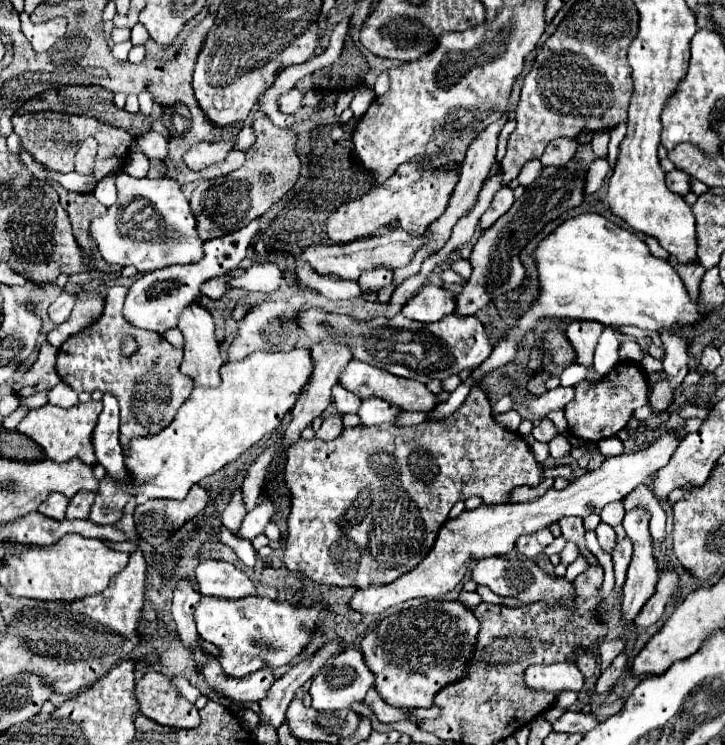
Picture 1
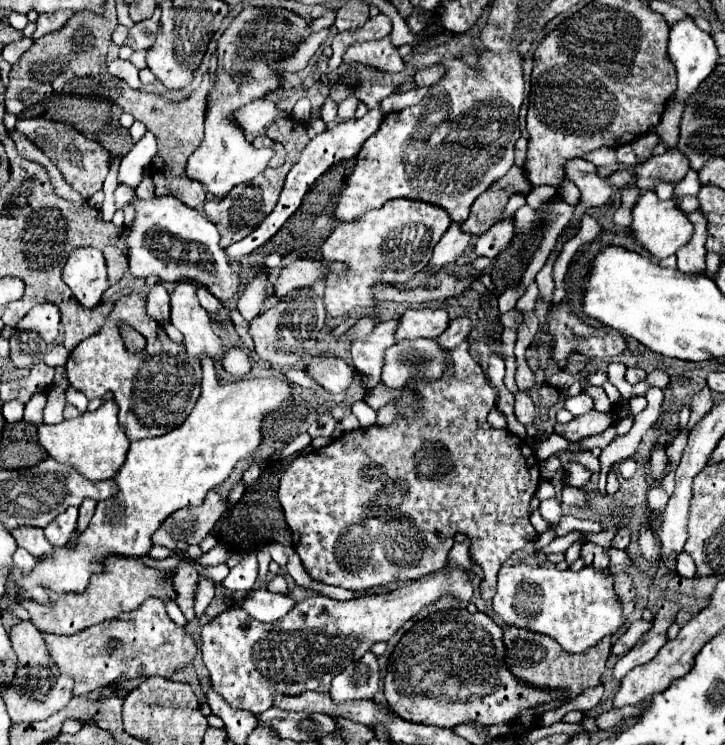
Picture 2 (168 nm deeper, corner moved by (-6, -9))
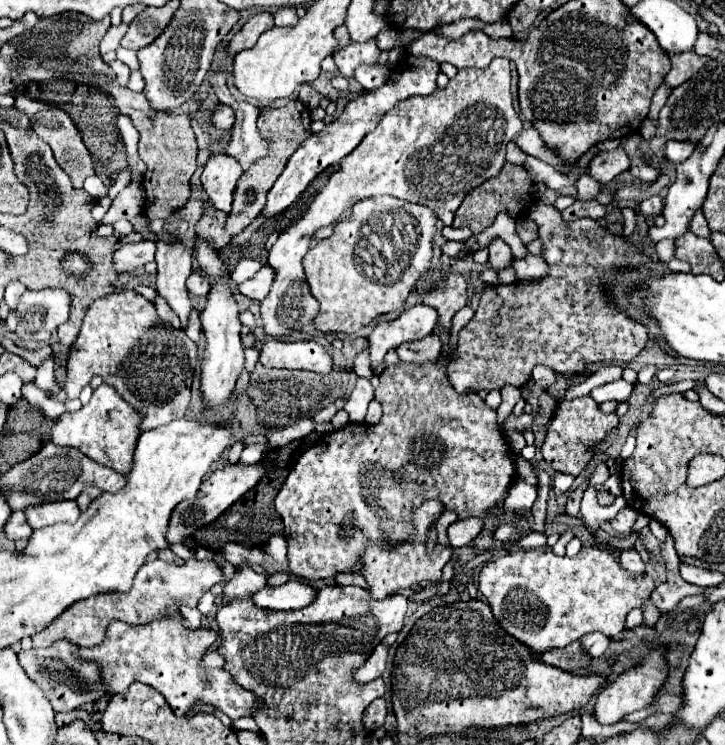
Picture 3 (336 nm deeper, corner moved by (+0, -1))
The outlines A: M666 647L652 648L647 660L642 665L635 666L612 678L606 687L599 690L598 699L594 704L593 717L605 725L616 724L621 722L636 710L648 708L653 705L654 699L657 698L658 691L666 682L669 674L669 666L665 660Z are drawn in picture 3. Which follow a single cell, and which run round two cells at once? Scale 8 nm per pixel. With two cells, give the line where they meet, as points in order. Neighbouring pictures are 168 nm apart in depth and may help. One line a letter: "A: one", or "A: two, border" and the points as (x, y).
A: one

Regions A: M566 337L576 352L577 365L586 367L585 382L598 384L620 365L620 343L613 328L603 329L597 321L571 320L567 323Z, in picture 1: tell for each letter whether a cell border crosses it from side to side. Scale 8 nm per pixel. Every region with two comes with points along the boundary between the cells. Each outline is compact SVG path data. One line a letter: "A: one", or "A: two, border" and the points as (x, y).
A: two, border (603, 329), (592, 353), (592, 368), (602, 376)

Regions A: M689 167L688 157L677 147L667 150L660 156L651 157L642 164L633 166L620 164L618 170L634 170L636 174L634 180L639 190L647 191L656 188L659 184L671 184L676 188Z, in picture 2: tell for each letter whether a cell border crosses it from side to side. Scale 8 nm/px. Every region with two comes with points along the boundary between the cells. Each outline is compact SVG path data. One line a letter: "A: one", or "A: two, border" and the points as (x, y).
A: one

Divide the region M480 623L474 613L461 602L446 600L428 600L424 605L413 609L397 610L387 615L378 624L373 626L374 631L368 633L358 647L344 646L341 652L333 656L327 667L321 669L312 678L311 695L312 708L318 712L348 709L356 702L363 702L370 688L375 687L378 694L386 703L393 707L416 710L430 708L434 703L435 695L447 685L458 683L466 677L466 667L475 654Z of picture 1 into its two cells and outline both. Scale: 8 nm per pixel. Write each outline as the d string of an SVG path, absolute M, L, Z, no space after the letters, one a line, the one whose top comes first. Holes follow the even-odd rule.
M428 600L424 605L413 609L397 610L392 615L387 615L378 624L373 626L374 631L368 633L358 645L362 652L366 666L375 677L374 687L386 703L393 707L416 710L430 708L434 703L435 695L447 685L458 683L466 677L466 667L475 654L480 623L474 613L461 602L446 600Z
M344 646L341 652L333 656L327 663L327 667L321 669L312 678L311 695L312 708L318 712L348 709L356 702L363 702L366 693L374 687L375 677L368 669L358 647Z

